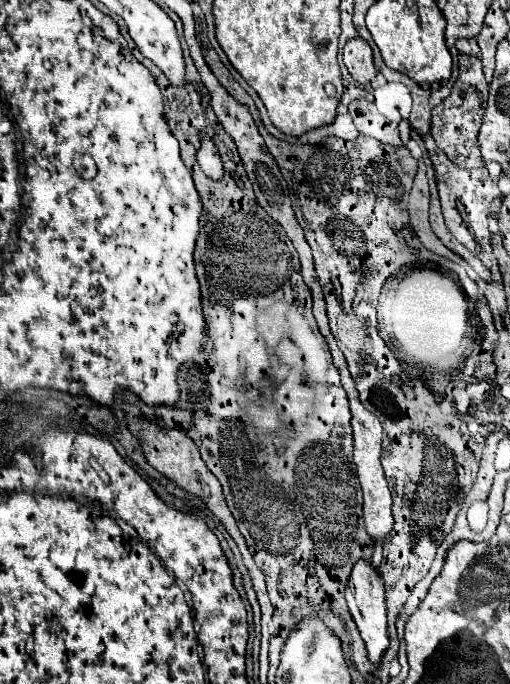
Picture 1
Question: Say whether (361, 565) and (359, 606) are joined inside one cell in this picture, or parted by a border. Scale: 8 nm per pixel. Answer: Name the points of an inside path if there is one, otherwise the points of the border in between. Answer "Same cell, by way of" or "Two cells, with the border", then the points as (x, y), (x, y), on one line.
Same cell, by way of (361, 586)

